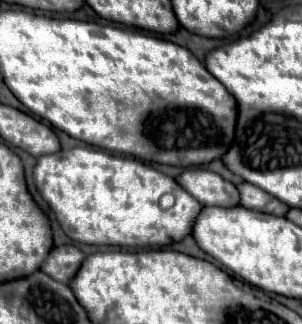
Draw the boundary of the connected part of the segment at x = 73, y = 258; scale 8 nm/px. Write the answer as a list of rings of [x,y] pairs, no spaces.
[[[63,245],[63,247],[55,247],[51,251],[51,255],[43,263],[41,271],[45,271],[49,277],[53,277],[61,283],[69,283],[77,275],[83,261],[85,261],[83,251],[79,251],[73,245]]]

